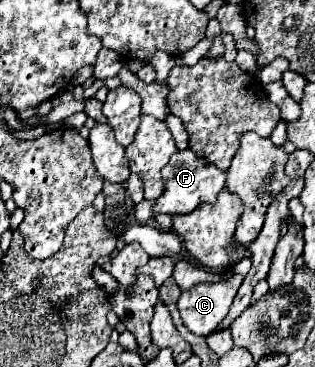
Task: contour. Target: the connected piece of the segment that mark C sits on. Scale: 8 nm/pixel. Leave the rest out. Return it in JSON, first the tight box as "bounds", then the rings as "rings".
{"bounds":[177,275,243,335],"rings":[[[243,275],[219,283],[199,283],[187,291],[181,291],[177,309],[185,327],[195,335],[213,333],[229,313],[233,297],[243,283]]]}

